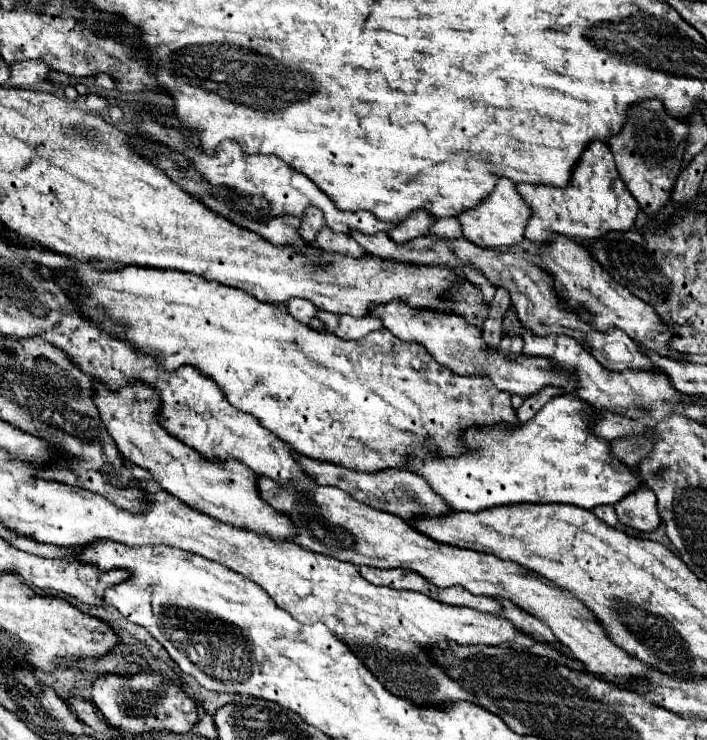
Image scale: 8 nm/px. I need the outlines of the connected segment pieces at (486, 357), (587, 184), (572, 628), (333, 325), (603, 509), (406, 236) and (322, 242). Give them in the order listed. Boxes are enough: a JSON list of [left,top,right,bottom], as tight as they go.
[[371,302,575,396],[517,140,639,242],[259,476,647,686],[317,310,339,333],[593,506,617,526],[389,210,433,242],[317,226,369,258]]

